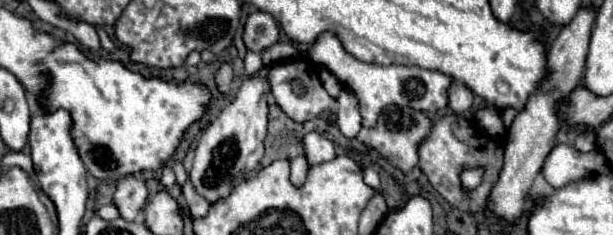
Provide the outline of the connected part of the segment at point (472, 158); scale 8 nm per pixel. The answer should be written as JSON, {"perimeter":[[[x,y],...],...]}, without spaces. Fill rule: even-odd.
{"perimeter":[[[444,115],[436,121],[432,121],[430,125],[430,137],[426,137],[426,141],[422,141],[422,145],[418,147],[418,157],[420,157],[420,169],[424,171],[424,175],[428,177],[430,185],[456,209],[464,211],[464,213],[476,213],[482,211],[486,207],[486,197],[490,195],[490,189],[494,185],[494,181],[498,179],[498,173],[502,169],[502,157],[504,157],[504,149],[500,147],[500,143],[496,139],[484,137],[478,133],[480,129],[470,125],[468,119],[460,117],[460,115]],[[464,167],[486,167],[484,173],[484,181],[478,189],[466,193],[460,187],[460,171]]]}

